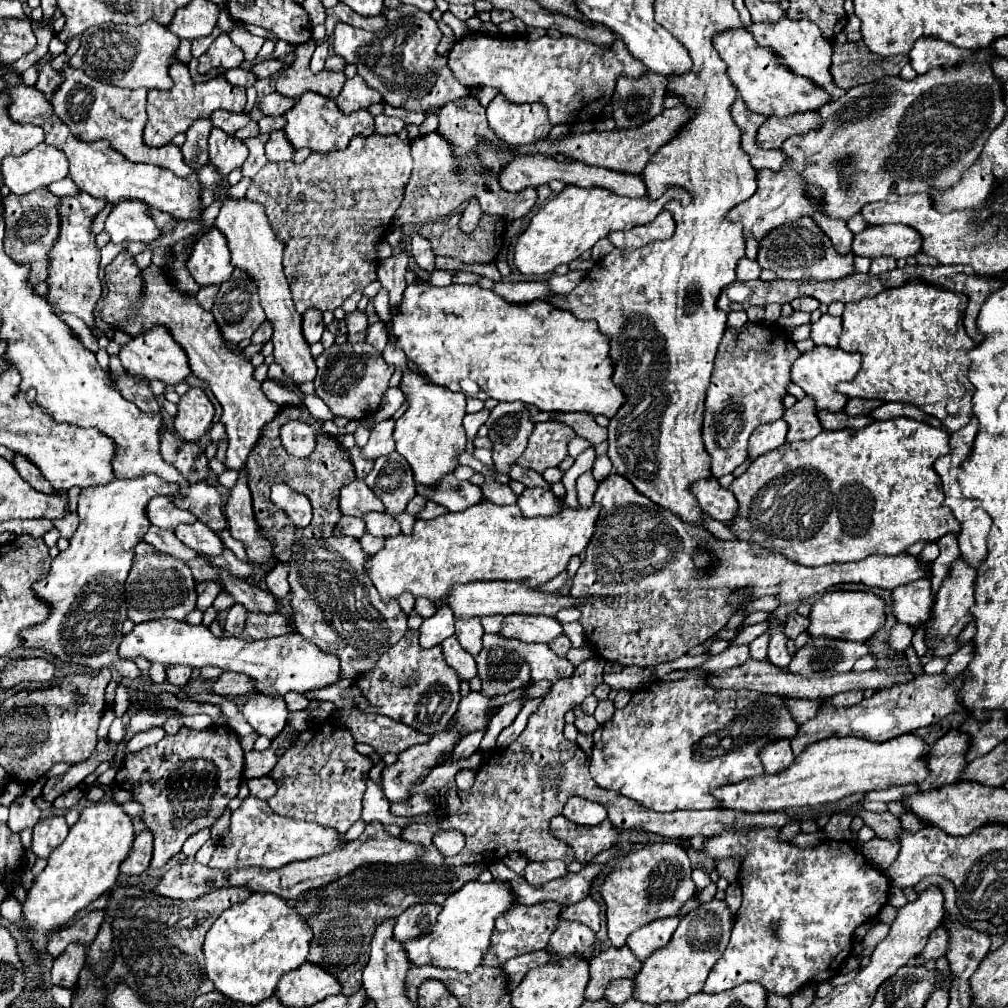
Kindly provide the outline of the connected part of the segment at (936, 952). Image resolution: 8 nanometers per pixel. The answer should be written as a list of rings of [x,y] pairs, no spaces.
[[[942,924],[930,934],[928,946],[924,948],[922,956],[924,958],[942,958],[942,956],[946,956],[948,948],[950,948],[950,934],[948,934],[948,928]]]

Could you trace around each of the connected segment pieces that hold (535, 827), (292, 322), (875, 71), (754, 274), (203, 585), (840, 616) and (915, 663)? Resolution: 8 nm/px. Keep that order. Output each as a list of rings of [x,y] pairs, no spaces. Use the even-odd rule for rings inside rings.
[[[590,658],[576,666],[574,674],[562,678],[552,686],[550,696],[540,704],[540,708],[530,716],[526,730],[504,750],[492,752],[476,772],[476,782],[472,790],[458,792],[462,798],[462,808],[450,814],[448,820],[440,824],[428,824],[428,864],[488,864],[502,860],[508,852],[522,852],[530,862],[562,860],[569,865],[575,860],[572,848],[554,837],[548,830],[550,818],[562,814],[564,802],[576,794],[594,802],[600,802],[608,810],[608,818],[616,828],[638,828],[654,832],[666,838],[692,838],[696,834],[712,836],[720,830],[740,830],[746,826],[784,826],[792,818],[782,812],[740,812],[740,810],[676,810],[676,812],[652,812],[642,804],[614,792],[600,788],[584,766],[586,754],[576,742],[564,738],[564,714],[578,702],[594,692],[594,686],[602,682],[606,660]],[[438,828],[456,828],[466,836],[466,846],[456,856],[444,856],[432,844]]]
[[[206,162],[196,174],[198,174],[200,184],[204,188],[214,190],[216,200],[222,202],[220,214],[216,216],[214,224],[228,238],[228,246],[232,250],[232,264],[236,268],[248,270],[248,274],[252,274],[252,278],[258,284],[260,302],[264,306],[268,322],[274,328],[272,344],[274,344],[276,362],[282,366],[284,374],[290,380],[294,380],[294,384],[300,386],[304,382],[312,382],[316,378],[316,364],[314,364],[314,358],[310,354],[310,344],[306,342],[306,338],[302,334],[302,315],[294,308],[292,292],[290,292],[288,280],[282,272],[282,244],[276,240],[272,228],[268,226],[264,206],[260,206],[258,202],[250,202],[248,198],[236,200],[236,198],[228,196],[226,188],[220,184],[224,176],[220,174],[220,170],[212,162]]]
[[[864,40],[858,42],[846,42],[846,44],[836,44],[834,46],[834,56],[832,56],[832,76],[834,82],[850,90],[854,86],[874,82],[882,76],[898,76],[902,66],[908,64],[908,56],[878,56],[868,50]]]
[[[742,258],[738,262],[738,268],[736,268],[736,278],[738,280],[758,280],[760,278],[760,266],[756,260],[750,260],[750,258]]]
[[[200,582],[196,586],[196,592],[198,592],[198,610],[206,610],[208,606],[212,606],[214,598],[218,596],[218,592],[222,590],[222,586],[218,582]]]
[[[826,592],[822,594],[810,612],[810,626],[808,632],[818,638],[818,636],[828,636],[828,638],[840,638],[840,640],[854,640],[854,642],[866,642],[872,638],[886,622],[886,604],[880,596],[874,592]]]
[[[912,646],[906,648],[906,660],[908,668],[912,673],[916,674],[916,676],[922,676],[924,674],[923,667],[920,665],[919,658],[916,656],[916,652],[914,652]]]

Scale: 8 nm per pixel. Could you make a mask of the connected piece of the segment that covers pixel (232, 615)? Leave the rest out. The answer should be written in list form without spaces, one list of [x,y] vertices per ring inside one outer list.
[[[234,604],[230,610],[228,610],[228,616],[226,616],[226,622],[224,622],[224,630],[228,632],[228,636],[240,636],[242,630],[244,630],[244,622],[246,622],[246,606],[240,606],[240,604]]]

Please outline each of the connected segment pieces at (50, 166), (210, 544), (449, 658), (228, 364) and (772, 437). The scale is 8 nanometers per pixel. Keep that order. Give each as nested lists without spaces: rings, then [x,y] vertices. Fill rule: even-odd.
[[[46,142],[24,152],[22,156],[4,158],[2,178],[14,194],[28,194],[36,188],[68,176],[68,158],[62,150],[48,146]]]
[[[196,520],[192,526],[178,526],[176,536],[192,550],[206,554],[206,556],[220,556],[224,552],[224,542],[218,538],[214,530],[210,530],[206,524]]]
[[[450,636],[442,642],[442,652],[444,658],[448,662],[448,666],[452,666],[458,672],[460,680],[470,680],[472,676],[476,676],[476,660],[472,654],[468,654],[460,642],[456,640],[456,636]]]
[[[152,264],[150,268],[142,270],[142,274],[144,274],[146,294],[148,294],[144,310],[140,310],[140,314],[132,314],[132,322],[119,322],[113,327],[124,330],[132,338],[140,336],[142,332],[148,332],[152,326],[158,326],[158,324],[166,326],[172,332],[174,340],[188,354],[192,374],[198,376],[200,380],[206,380],[216,400],[222,404],[224,414],[220,422],[226,426],[226,434],[228,434],[226,468],[240,472],[246,466],[248,456],[252,454],[254,446],[260,442],[262,428],[280,414],[280,406],[270,402],[260,390],[260,382],[256,382],[252,376],[254,366],[250,364],[250,360],[246,360],[244,356],[238,356],[238,352],[234,354],[232,350],[224,346],[218,326],[210,312],[202,310],[194,298],[186,298],[182,292],[178,292],[166,280],[166,276],[160,272],[158,266]]]
[[[776,420],[776,422],[756,428],[750,438],[750,444],[748,444],[750,458],[754,460],[760,454],[766,454],[768,450],[774,450],[776,446],[784,444],[786,434],[788,434],[788,422],[784,422],[784,420]]]

